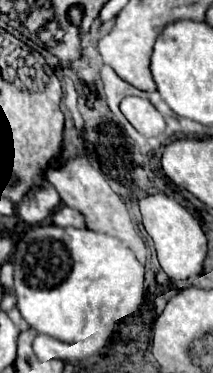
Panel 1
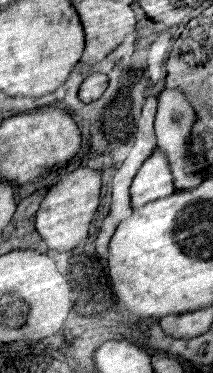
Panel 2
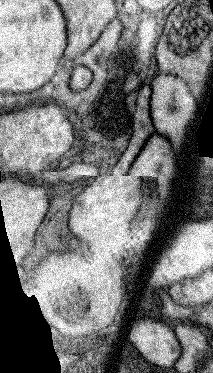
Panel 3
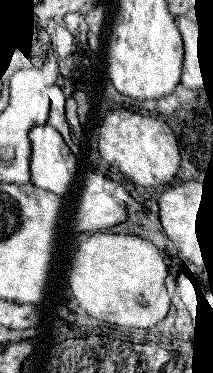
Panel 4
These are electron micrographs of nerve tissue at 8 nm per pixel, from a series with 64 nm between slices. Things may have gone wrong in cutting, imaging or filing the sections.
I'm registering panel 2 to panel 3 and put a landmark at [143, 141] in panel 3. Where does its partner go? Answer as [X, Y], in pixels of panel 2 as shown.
[145, 147]

